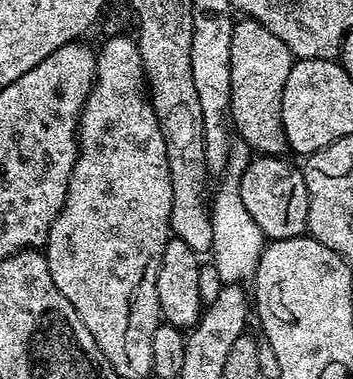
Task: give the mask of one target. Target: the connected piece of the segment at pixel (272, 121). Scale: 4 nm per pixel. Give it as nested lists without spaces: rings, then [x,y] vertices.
[[[250,19],[236,20],[233,43],[229,47],[229,121],[238,140],[264,157],[282,157],[289,149],[285,127],[281,123],[281,95],[285,91],[285,79],[289,79],[292,64],[289,47],[285,47],[285,43],[281,43],[281,39],[277,39],[269,27]]]

